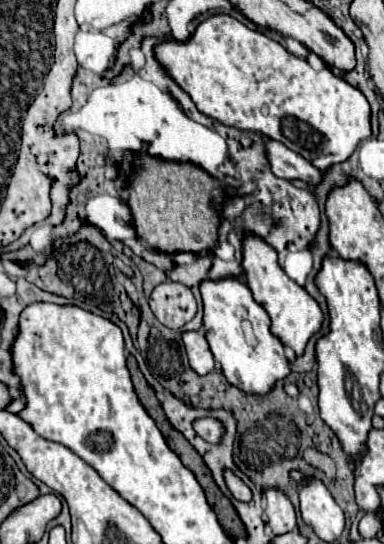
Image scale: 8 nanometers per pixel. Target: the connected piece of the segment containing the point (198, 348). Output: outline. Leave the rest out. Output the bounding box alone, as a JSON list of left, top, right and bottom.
[182,331,216,375]

